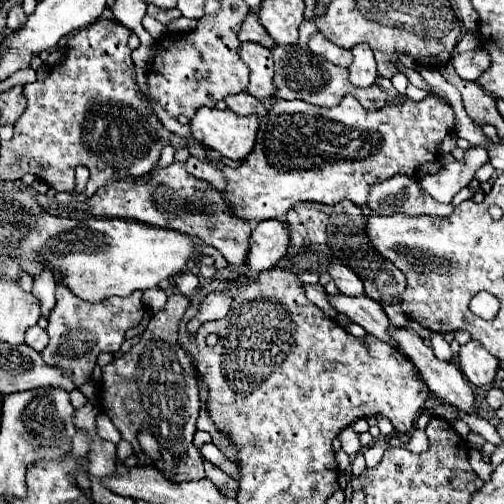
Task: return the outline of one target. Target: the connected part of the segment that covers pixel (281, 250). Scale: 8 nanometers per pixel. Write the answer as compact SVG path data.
M258 221L258 225L254 227L254 231L250 235L250 249L246 255L246 269L248 271L244 275L240 275L234 283L250 283L250 279L258 279L260 271L272 269L278 263L278 259L286 257L288 245L290 245L290 239L288 239L288 231L286 231L284 223L280 223L280 221Z

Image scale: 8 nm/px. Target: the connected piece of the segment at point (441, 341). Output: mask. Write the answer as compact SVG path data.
M430 333L430 347L438 355L438 359L444 359L444 361L450 361L452 359L450 345L448 345L448 341L440 333Z

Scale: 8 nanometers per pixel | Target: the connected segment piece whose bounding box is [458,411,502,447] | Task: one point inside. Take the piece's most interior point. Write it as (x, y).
(481, 426)

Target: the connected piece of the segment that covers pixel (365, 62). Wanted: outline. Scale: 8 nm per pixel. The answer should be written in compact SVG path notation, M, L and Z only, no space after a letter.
M356 45L352 49L352 55L354 55L354 61L350 65L350 83L354 87L370 87L378 73L376 73L376 61L374 61L374 55L370 51L368 45Z

